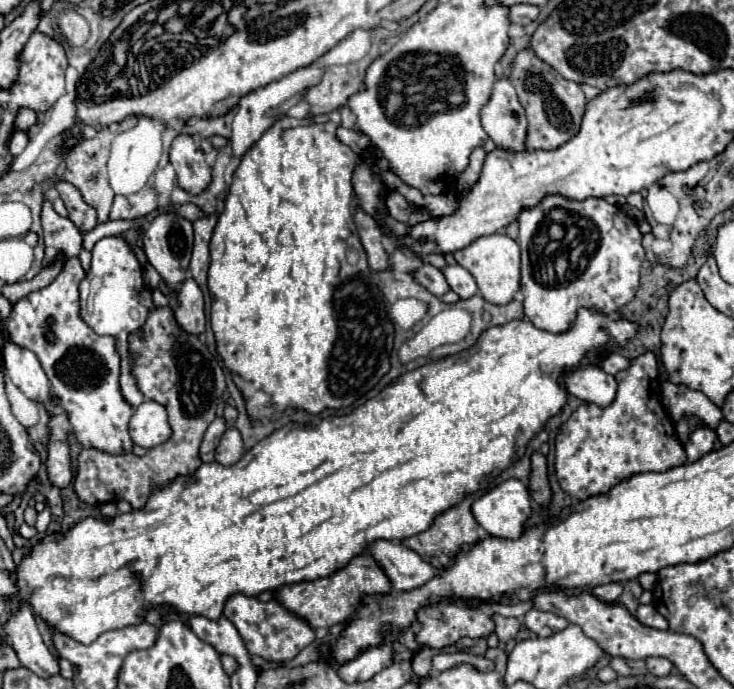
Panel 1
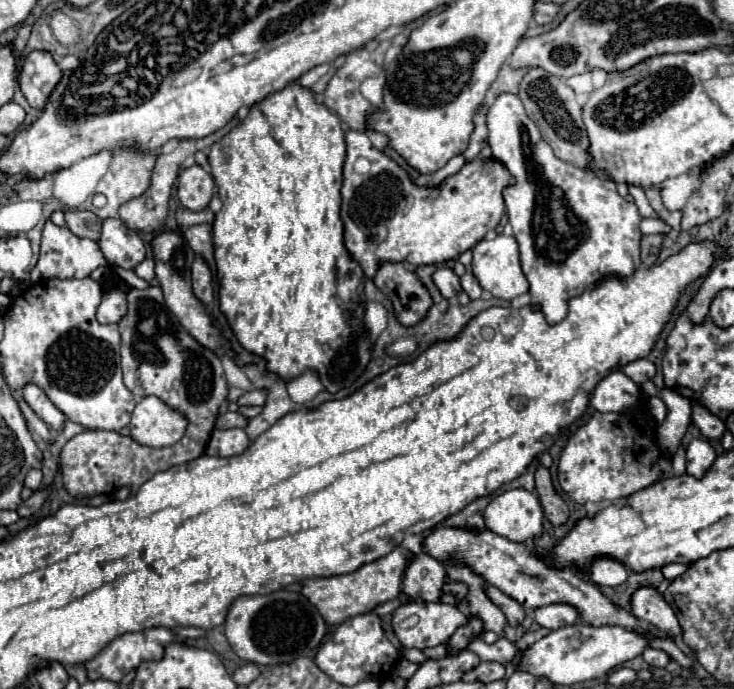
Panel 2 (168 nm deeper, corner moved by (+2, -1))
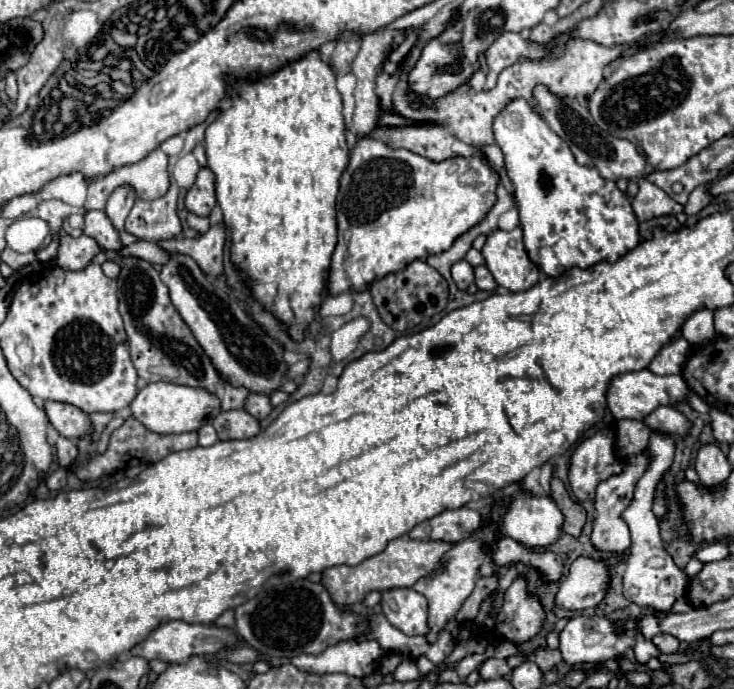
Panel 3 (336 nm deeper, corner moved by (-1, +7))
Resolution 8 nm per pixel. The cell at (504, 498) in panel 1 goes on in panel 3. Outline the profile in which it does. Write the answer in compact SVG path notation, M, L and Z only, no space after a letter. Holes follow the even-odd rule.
M520 493L504 513L502 531L530 549L550 547L560 539L562 523L564 515L550 497Z

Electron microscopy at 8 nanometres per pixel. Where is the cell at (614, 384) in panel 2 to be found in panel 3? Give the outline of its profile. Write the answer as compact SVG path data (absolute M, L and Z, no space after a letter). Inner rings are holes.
M650 369L622 373L612 379L610 391L608 391L608 409L616 419L636 419L642 421L648 413L652 413L660 405L676 407L680 401L684 401L684 377L682 375L654 375Z

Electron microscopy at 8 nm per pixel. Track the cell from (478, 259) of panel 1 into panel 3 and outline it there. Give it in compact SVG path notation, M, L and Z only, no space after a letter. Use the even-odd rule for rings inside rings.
M520 227L512 231L498 229L486 239L482 255L498 285L506 287L508 291L526 289L526 273L534 267L534 263L526 253Z

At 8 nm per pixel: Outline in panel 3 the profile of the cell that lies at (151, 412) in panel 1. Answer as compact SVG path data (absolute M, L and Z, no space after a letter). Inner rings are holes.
M158 381L148 383L148 387L142 387L130 403L130 409L132 415L154 433L186 433L198 431L204 423L210 423L220 413L220 399L206 389Z

